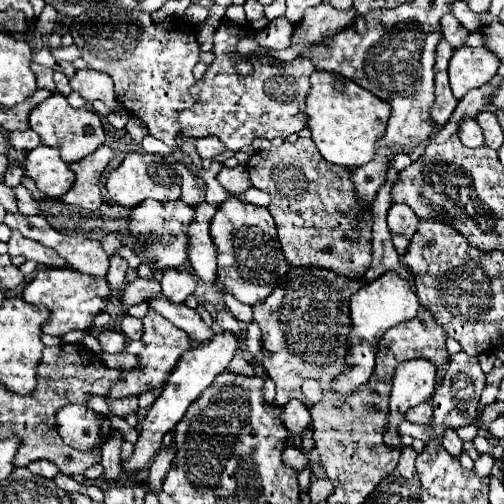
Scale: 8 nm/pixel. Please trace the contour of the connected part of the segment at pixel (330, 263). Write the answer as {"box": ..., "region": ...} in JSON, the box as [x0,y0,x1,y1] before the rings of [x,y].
{"box":[246,138,372,278],"region":[[[298,138],[296,142],[284,142],[278,148],[254,152],[246,166],[254,188],[264,190],[272,196],[268,212],[276,220],[278,240],[284,256],[292,266],[316,266],[328,268],[346,278],[362,278],[372,260],[370,256],[370,218],[358,222],[360,206],[356,200],[354,186],[350,182],[350,170],[336,164],[328,164],[312,138]]]}

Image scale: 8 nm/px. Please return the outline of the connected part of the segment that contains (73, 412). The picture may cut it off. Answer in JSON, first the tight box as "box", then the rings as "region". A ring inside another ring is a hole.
{"box":[56,404,100,452],"region":[[[68,404],[58,410],[56,424],[58,424],[58,434],[66,444],[86,452],[98,440],[100,414],[88,412],[88,408],[80,404]]]}

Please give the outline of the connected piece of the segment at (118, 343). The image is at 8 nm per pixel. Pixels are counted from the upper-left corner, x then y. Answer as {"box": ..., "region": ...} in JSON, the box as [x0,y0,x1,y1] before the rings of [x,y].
{"box":[98,330,126,354],"region":[[[116,330],[100,332],[98,340],[100,340],[104,352],[108,352],[108,354],[118,354],[126,348],[126,336],[122,332],[116,332]]]}

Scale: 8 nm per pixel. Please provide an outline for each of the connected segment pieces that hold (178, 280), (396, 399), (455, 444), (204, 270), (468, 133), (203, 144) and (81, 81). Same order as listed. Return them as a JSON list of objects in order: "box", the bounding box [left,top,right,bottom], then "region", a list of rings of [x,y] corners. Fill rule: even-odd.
[{"box":[162,268,196,304],"region":[[[170,268],[162,276],[162,292],[172,304],[182,304],[190,294],[196,290],[196,278],[188,272],[180,272],[176,268]]]},{"box":[384,358,436,448],"region":[[[426,358],[406,360],[396,368],[394,386],[390,394],[390,418],[388,430],[384,434],[384,442],[400,448],[400,434],[398,424],[404,420],[408,408],[432,398],[436,390],[436,364]]]},{"box":[442,430,462,458],"region":[[[448,430],[446,434],[444,434],[444,440],[442,440],[442,446],[448,450],[448,454],[452,454],[454,458],[460,458],[460,454],[462,454],[462,440],[458,438],[458,434],[454,432],[454,430]]]},{"box":[188,202,218,284],"region":[[[202,202],[200,206],[196,206],[196,214],[188,230],[188,260],[194,268],[194,274],[208,284],[216,284],[216,244],[212,244],[210,236],[210,222],[216,214],[216,208],[218,204],[210,202]]]},{"box":[460,120,484,148],"region":[[[464,120],[460,124],[460,140],[468,146],[468,148],[482,148],[484,146],[484,134],[480,124],[476,124],[476,120]]]},{"box":[196,136,226,158],"region":[[[208,136],[208,138],[196,140],[196,150],[198,150],[200,158],[214,158],[214,156],[222,154],[226,148],[224,148],[224,144],[222,144],[220,138]]]},{"box":[70,70,116,110],"region":[[[78,70],[74,74],[74,78],[70,78],[70,86],[84,100],[88,100],[88,102],[102,100],[108,108],[116,110],[114,86],[112,86],[112,78],[108,74],[96,72],[96,70]]]}]

